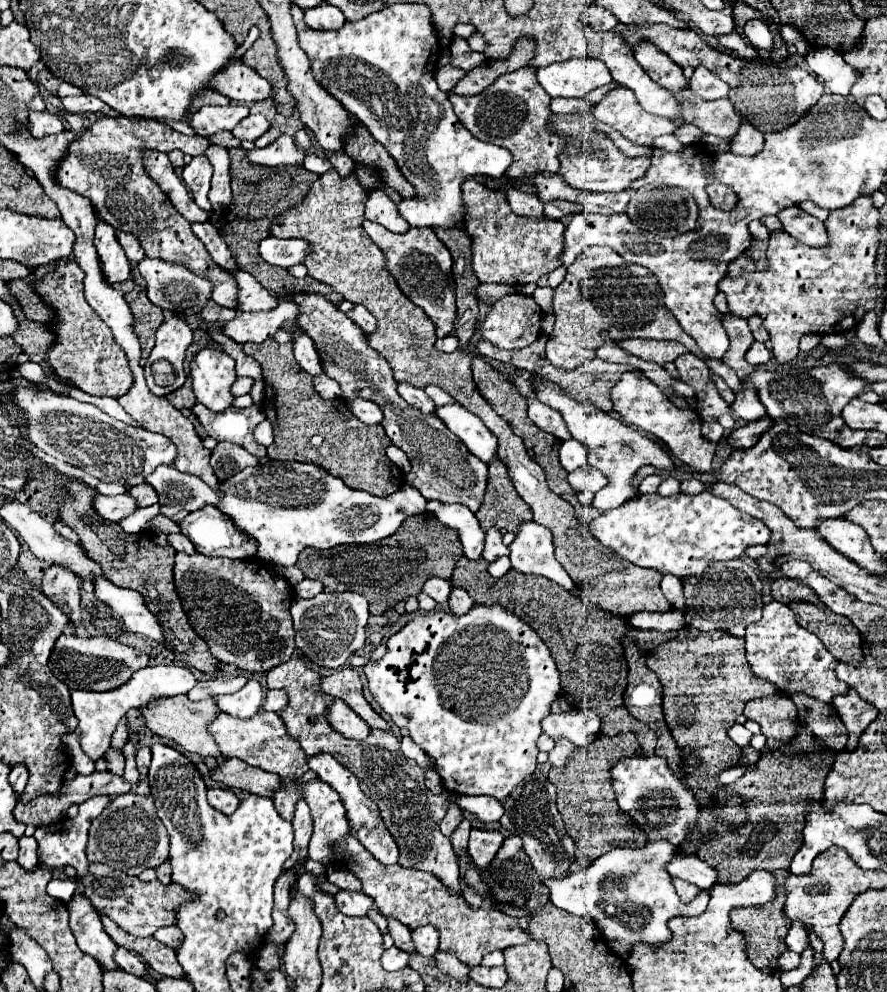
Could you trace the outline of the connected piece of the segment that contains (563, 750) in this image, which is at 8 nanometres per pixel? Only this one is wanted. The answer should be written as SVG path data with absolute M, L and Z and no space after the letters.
M560 737L560 739L556 739L554 749L548 751L548 761L550 761L554 767L562 767L562 765L566 765L566 761L568 761L568 757L574 753L574 749L576 749L576 745L574 745L572 741Z

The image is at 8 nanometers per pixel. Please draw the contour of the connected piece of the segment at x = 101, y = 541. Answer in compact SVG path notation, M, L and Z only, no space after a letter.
M70 481L68 485L70 497L64 497L60 503L60 517L62 523L70 525L82 539L82 547L86 555L96 561L102 567L102 575L112 581L118 587L128 587L138 591L150 613L156 615L158 623L162 625L164 633L164 643L166 647L186 665L198 669L200 673L206 673L208 677L218 677L220 675L220 661L210 653L208 645L194 633L194 629L188 623L186 613L182 613L182 603L178 599L176 587L174 587L174 555L176 551L172 547L160 547L152 543L148 533L142 535L128 535L120 529L118 523L102 523L96 521L92 501L96 497L96 491L90 489L88 485L80 481Z

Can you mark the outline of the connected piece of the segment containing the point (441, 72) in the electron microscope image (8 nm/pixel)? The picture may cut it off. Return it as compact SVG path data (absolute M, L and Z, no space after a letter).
M446 65L446 67L440 67L438 71L436 71L436 83L438 83L438 87L442 89L442 91L446 91L446 93L450 93L452 89L454 89L454 85L462 79L466 75L466 71L464 69L458 69L458 67L452 67L452 65Z

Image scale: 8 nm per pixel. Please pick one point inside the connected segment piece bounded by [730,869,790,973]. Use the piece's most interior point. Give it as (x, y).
(765, 926)

